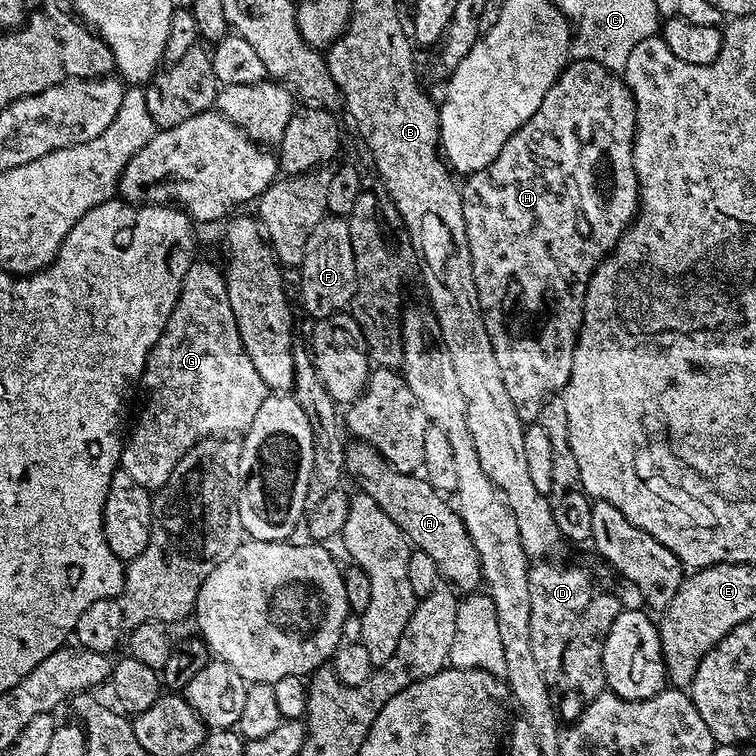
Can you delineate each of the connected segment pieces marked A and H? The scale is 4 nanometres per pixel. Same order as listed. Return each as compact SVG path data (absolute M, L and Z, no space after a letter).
M352 442L345 447L344 470L347 479L352 479L359 491L374 498L390 522L402 529L415 551L434 558L434 566L438 566L440 579L445 585L460 594L475 593L481 587L478 550L474 550L474 542L470 542L470 534L466 534L462 518L449 501L448 504L444 501L447 499L441 493L428 485L427 480L416 474L397 472L376 449L363 442Z
M576 58L565 67L563 73L550 86L546 98L542 98L542 106L534 110L534 118L530 118L502 146L498 158L490 162L482 170L471 173L462 184L460 201L462 214L466 222L466 238L470 250L470 262L474 274L474 286L478 294L480 312L484 315L484 325L490 334L490 342L494 346L494 358L498 358L498 370L502 374L502 382L506 386L506 394L510 394L510 402L514 402L514 410L518 418L525 422L536 422L540 419L540 411L544 403L563 393L570 370L574 362L576 336L580 332L580 324L584 321L584 295L588 289L590 278L597 266L608 257L615 248L622 234L636 218L640 203L640 188L636 185L636 175L632 165L632 143L636 137L636 107L632 98L632 90L617 73L605 68L596 60Z

